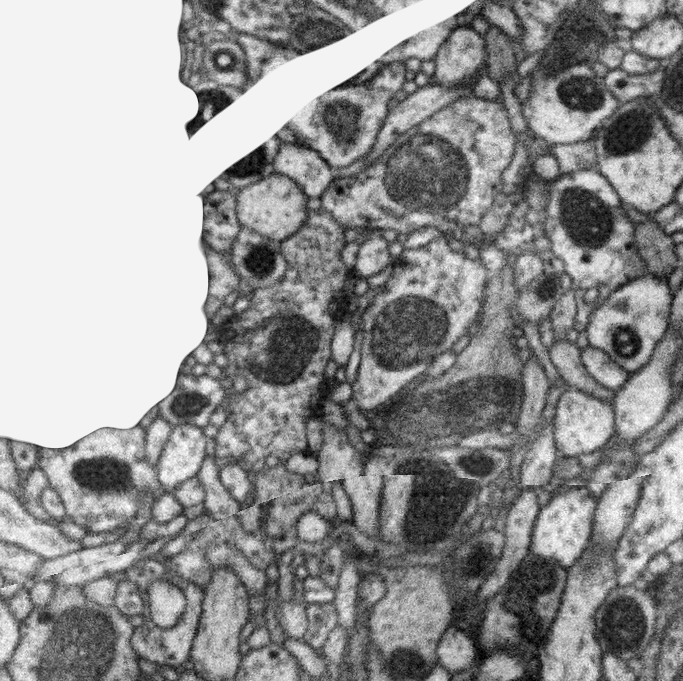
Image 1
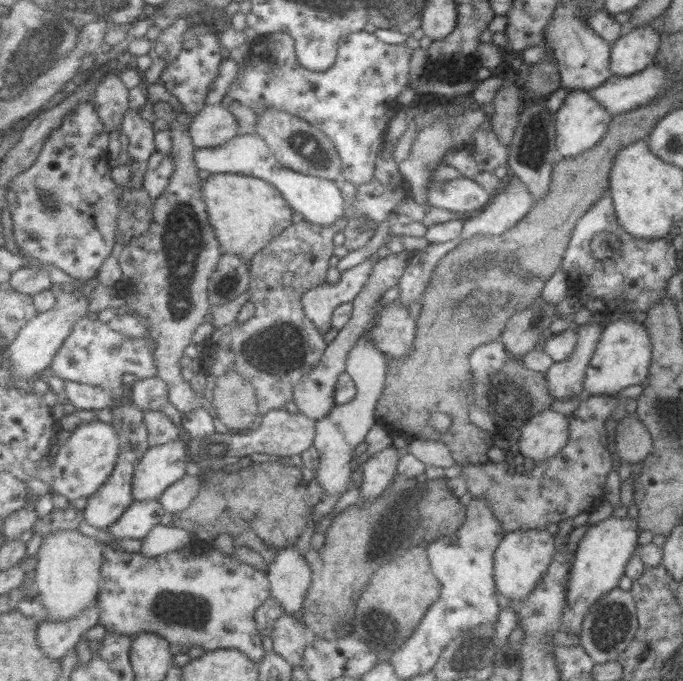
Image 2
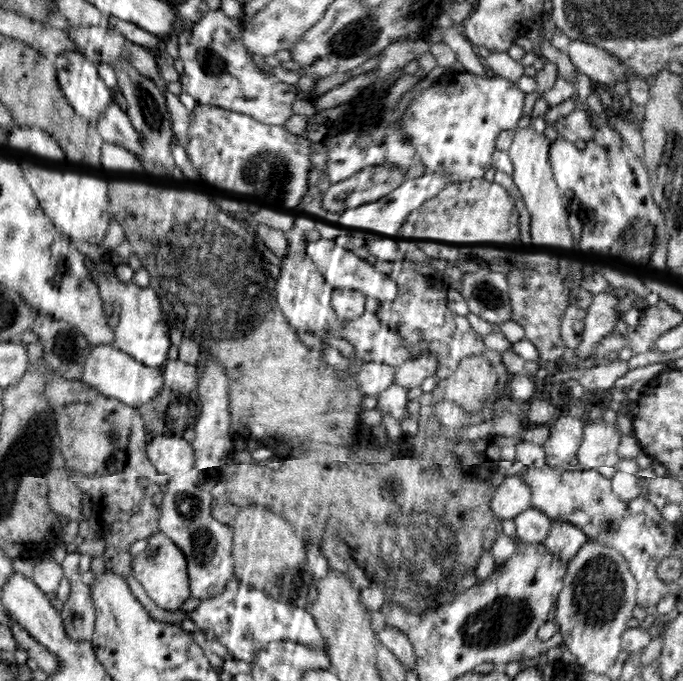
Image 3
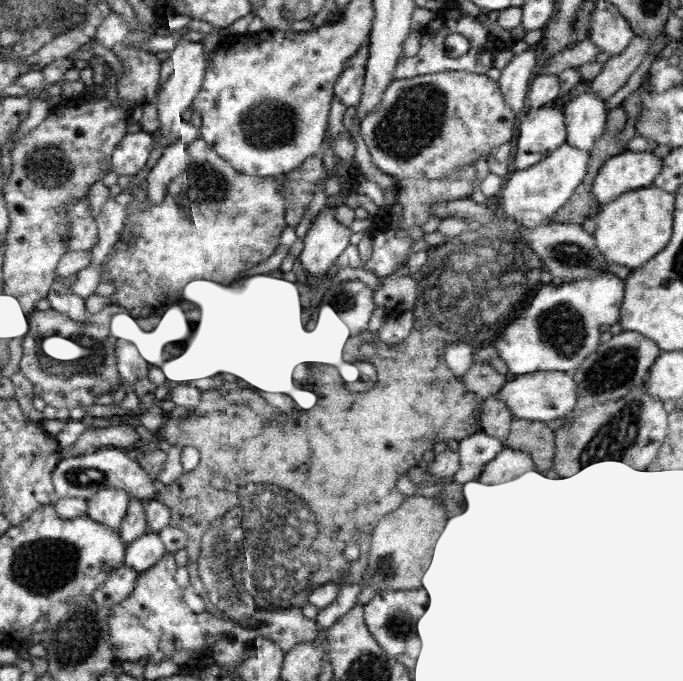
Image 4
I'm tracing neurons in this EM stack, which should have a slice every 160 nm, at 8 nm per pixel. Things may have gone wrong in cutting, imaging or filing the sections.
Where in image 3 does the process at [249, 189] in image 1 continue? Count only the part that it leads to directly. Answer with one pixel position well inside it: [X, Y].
[466, 234]

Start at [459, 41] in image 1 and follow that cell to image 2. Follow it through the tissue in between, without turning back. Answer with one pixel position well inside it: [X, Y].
[440, 16]

